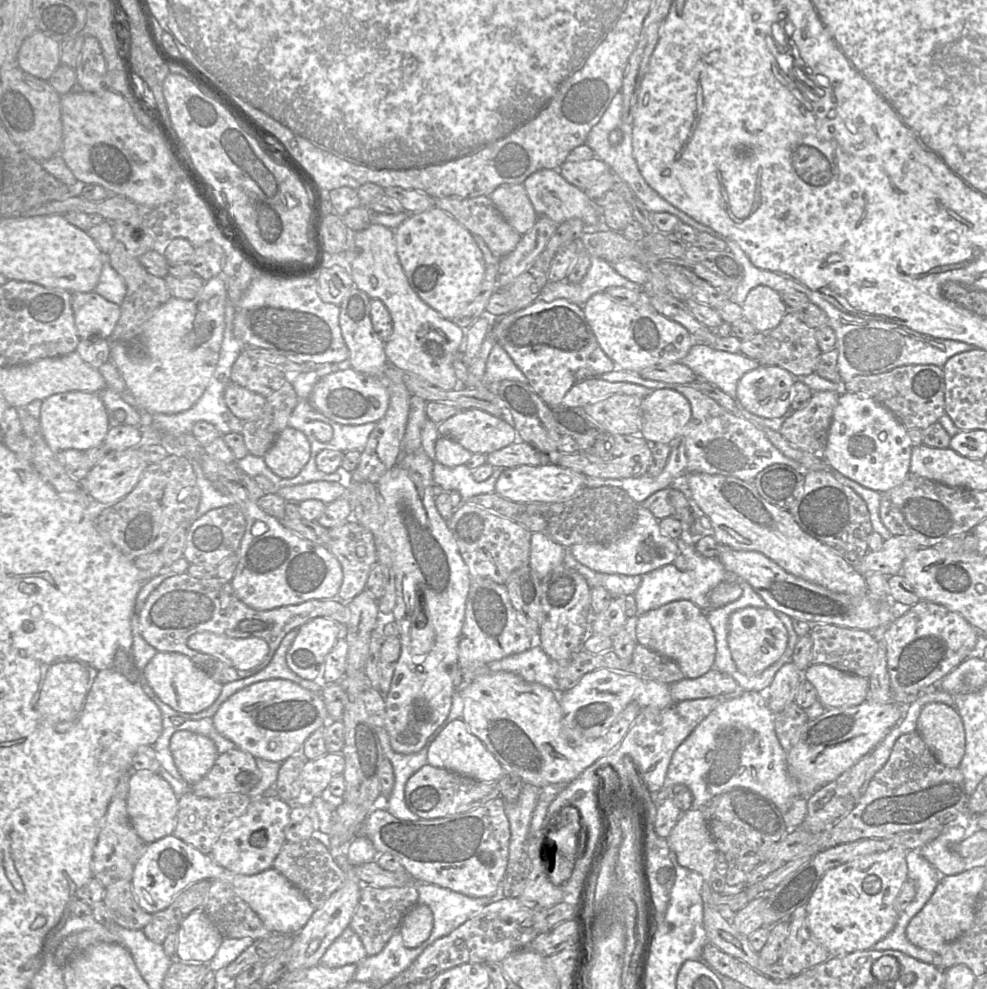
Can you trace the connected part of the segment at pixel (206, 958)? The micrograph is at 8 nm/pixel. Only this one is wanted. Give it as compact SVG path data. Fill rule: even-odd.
M201 908L195 909L179 925L174 962L208 963L220 947L223 936Z

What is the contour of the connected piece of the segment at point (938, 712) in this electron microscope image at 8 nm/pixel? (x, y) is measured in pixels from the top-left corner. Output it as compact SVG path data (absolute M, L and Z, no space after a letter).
M943 703L925 705L917 720L917 730L936 759L957 768L965 754L965 730L956 708Z

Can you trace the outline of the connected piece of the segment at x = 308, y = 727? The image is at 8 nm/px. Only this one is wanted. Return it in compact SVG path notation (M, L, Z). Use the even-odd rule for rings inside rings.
M286 679L263 680L238 690L220 705L212 720L216 730L237 748L279 763L301 753L306 739L330 721L320 693Z

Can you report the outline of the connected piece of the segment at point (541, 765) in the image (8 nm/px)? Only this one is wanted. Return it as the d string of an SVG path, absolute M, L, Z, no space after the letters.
M498 671L475 678L462 691L457 692L464 702L461 719L467 724L472 734L485 745L505 770L518 776L524 783L538 788L555 783L567 784L599 758L617 749L642 710L637 703L631 702L603 735L581 744L570 744L565 737L563 713L558 694L542 684L526 681L512 672Z

